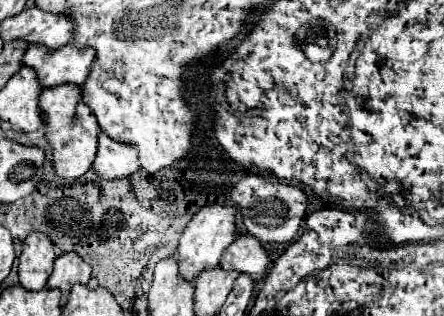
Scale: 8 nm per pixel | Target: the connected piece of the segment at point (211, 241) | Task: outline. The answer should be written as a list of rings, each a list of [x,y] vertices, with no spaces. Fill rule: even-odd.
[[[206,205],[200,209],[188,227],[182,233],[182,239],[176,249],[176,261],[180,277],[186,281],[194,281],[204,269],[212,269],[220,263],[220,257],[224,249],[234,241],[236,237],[236,209],[234,207],[222,207],[222,205]]]

